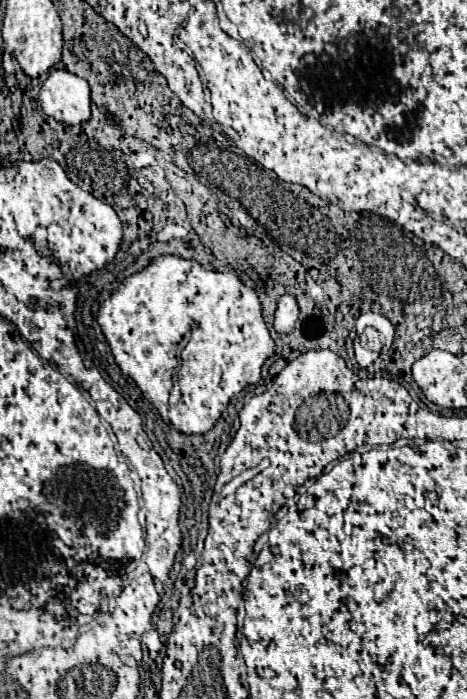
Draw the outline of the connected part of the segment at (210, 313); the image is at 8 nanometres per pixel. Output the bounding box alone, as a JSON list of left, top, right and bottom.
[97,255,275,435]

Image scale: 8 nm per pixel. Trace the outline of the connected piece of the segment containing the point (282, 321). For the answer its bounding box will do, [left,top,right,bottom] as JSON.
[273,295,299,333]

